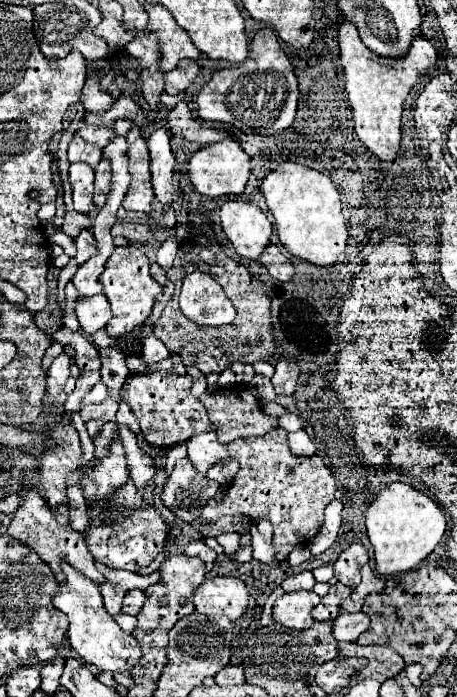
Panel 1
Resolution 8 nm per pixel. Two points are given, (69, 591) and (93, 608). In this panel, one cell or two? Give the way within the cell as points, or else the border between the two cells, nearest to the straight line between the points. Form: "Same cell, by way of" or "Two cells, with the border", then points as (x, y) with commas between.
Same cell, by way of (84, 592)

